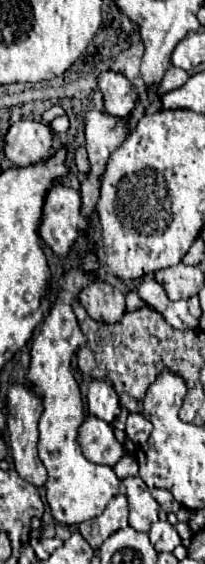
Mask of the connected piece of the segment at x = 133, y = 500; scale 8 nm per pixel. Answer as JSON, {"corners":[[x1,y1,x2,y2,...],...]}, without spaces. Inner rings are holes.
{"corners":[[127,477,123,479,123,485,127,487,129,525,137,531,149,531,151,523,157,519,159,503,153,499,141,477]]}

